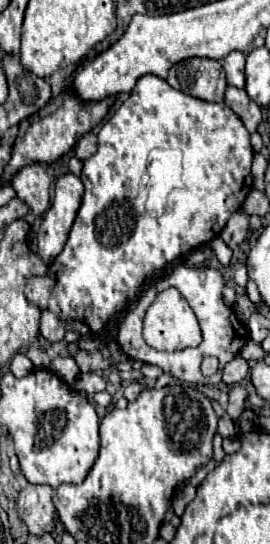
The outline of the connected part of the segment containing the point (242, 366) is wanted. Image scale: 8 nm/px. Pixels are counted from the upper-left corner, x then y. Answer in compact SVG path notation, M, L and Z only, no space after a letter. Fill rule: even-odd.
M236 355L224 369L222 369L222 381L226 385L238 385L244 383L244 379L248 377L248 363Z

